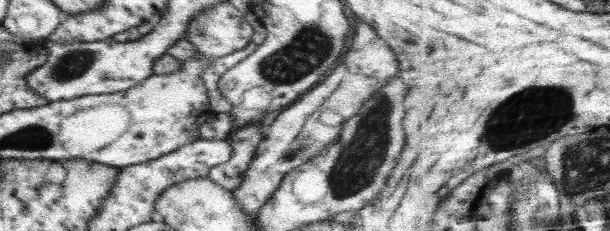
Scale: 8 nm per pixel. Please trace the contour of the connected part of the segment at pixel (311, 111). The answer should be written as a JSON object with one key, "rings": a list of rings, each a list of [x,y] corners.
{"rings":[[[353,18],[353,24],[352,44],[340,63],[314,88],[289,105],[267,128],[242,182],[233,190],[235,201],[244,212],[256,214],[278,188],[283,175],[314,160],[314,156],[318,156],[339,137],[344,122],[360,112],[360,107],[368,102],[368,98],[372,98],[376,89],[388,86],[388,81],[398,76],[399,62],[394,51],[362,19]]]}

